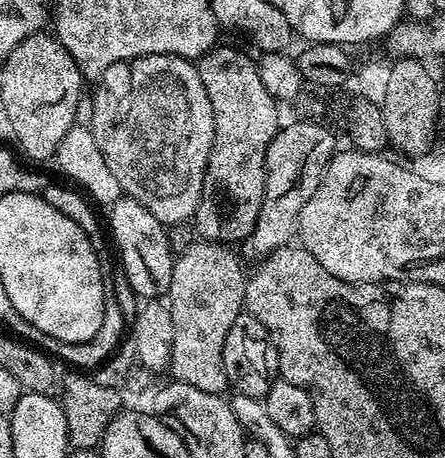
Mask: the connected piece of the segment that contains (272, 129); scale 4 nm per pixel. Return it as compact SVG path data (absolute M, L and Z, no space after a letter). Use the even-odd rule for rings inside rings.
M218 43L210 52L201 55L195 66L202 79L202 87L206 87L206 99L210 99L210 107L214 111L214 143L202 183L202 195L196 208L194 233L197 238L206 241L235 246L252 234L254 223L258 219L264 202L266 151L274 135L282 127L282 120L280 121L280 113L276 110L276 98L270 95L270 91L266 91L266 83L262 83L259 64L255 60L251 61L242 50Z

